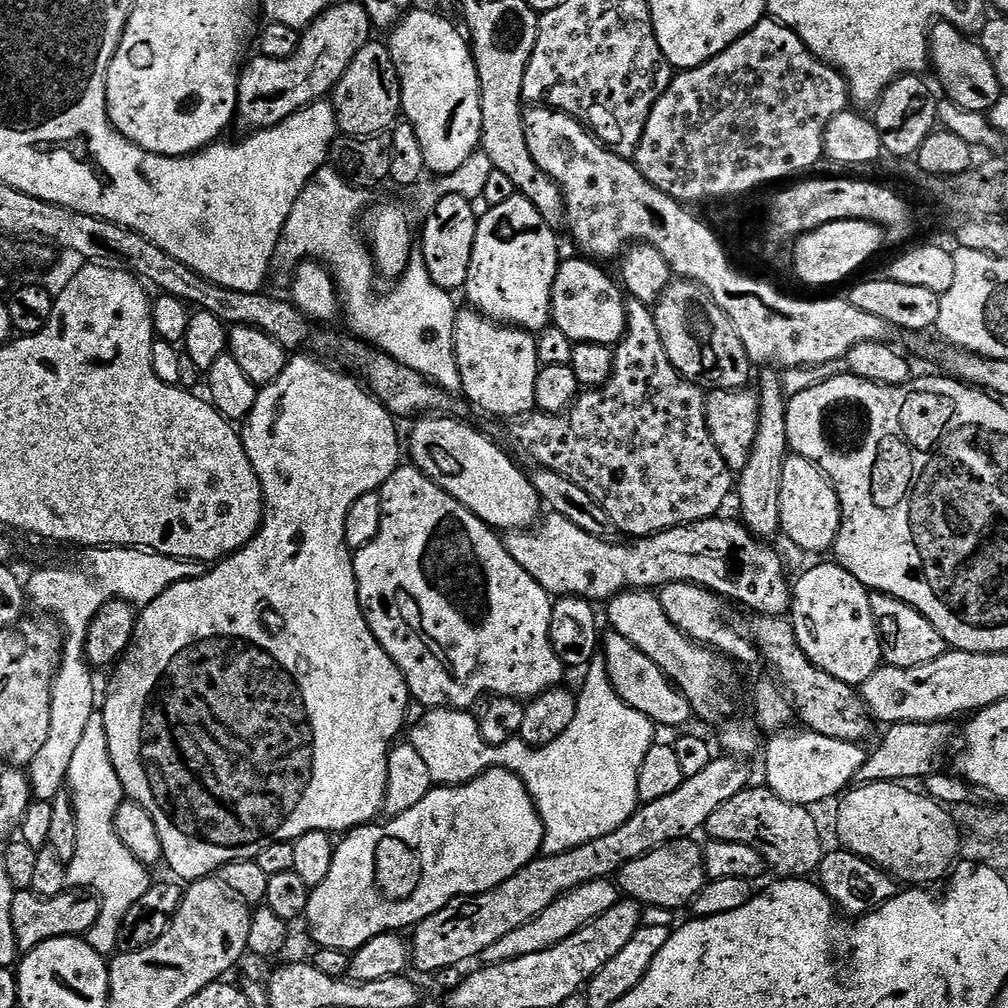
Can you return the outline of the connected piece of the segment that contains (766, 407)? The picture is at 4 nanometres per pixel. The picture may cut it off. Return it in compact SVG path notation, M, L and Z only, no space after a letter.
M764 370L760 376L760 388L758 395L760 397L760 417L758 418L758 434L754 438L754 446L746 466L738 473L738 496L740 492L740 513L739 519L745 528L749 528L752 535L765 541L771 541L771 536L779 537L780 515L778 514L778 490L782 484L782 462L790 454L790 445L788 443L788 431L786 430L786 414L788 405L784 394L784 387L780 385L781 373L776 370Z

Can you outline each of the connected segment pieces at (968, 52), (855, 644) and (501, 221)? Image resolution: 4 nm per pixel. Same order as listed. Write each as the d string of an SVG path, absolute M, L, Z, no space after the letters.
M933 23L928 33L928 54L930 68L940 79L949 101L962 110L991 113L992 107L999 102L1002 89L998 82L998 74L994 74L994 66L990 66L990 58L986 58L986 50L969 33L960 31L953 24Z
M835 562L816 564L794 580L791 593L790 623L798 638L798 646L802 646L806 658L810 658L814 666L838 678L839 682L853 686L864 684L870 674L881 668L880 639L870 606L870 592L862 582L858 582L858 578L854 578L854 574L850 574L841 564Z
M519 194L502 202L502 206L488 208L485 213L476 221L474 254L470 254L470 274L462 289L463 295L468 295L472 303L469 305L486 319L539 334L549 327L552 318L552 287L562 263L560 244L556 241L557 229L550 227L542 214L534 210L533 204Z

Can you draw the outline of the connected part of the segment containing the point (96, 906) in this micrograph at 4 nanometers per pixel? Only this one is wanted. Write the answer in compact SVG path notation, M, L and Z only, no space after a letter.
M66 890L54 898L42 899L32 891L17 892L14 906L10 906L10 919L14 922L14 938L21 953L34 950L42 942L59 936L83 937L100 917L102 901L99 895L88 890Z

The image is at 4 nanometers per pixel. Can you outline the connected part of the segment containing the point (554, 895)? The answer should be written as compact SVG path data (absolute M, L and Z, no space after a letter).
M727 754L713 758L706 770L684 779L682 786L666 798L654 798L649 804L641 803L636 813L618 830L602 838L594 838L577 848L553 856L539 855L518 874L506 878L498 886L476 896L462 896L451 900L442 910L415 925L410 938L410 960L413 969L424 974L435 974L448 967L465 964L470 958L481 957L506 934L526 926L548 906L575 888L592 880L603 880L617 875L626 862L642 858L654 848L673 840L695 837L722 802L730 802L734 794L749 787L747 763Z

